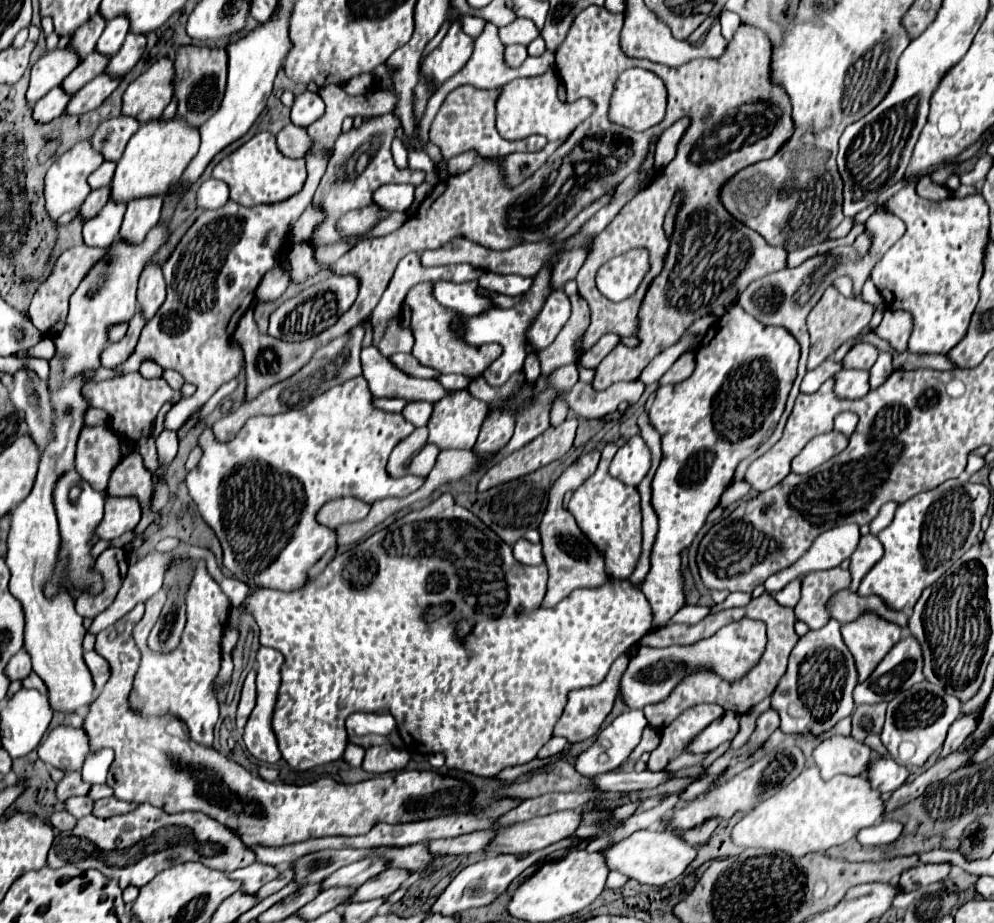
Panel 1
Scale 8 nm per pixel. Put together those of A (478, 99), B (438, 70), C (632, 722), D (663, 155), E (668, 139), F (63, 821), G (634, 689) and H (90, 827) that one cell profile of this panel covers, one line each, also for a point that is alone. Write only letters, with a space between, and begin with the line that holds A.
A
B
C
D E
F
G
H

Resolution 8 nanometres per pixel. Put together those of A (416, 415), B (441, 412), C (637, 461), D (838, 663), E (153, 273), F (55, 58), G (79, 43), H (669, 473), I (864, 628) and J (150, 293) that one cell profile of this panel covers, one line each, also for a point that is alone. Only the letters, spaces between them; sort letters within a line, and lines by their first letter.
A
B
C
D
E J
F
G
H
I

